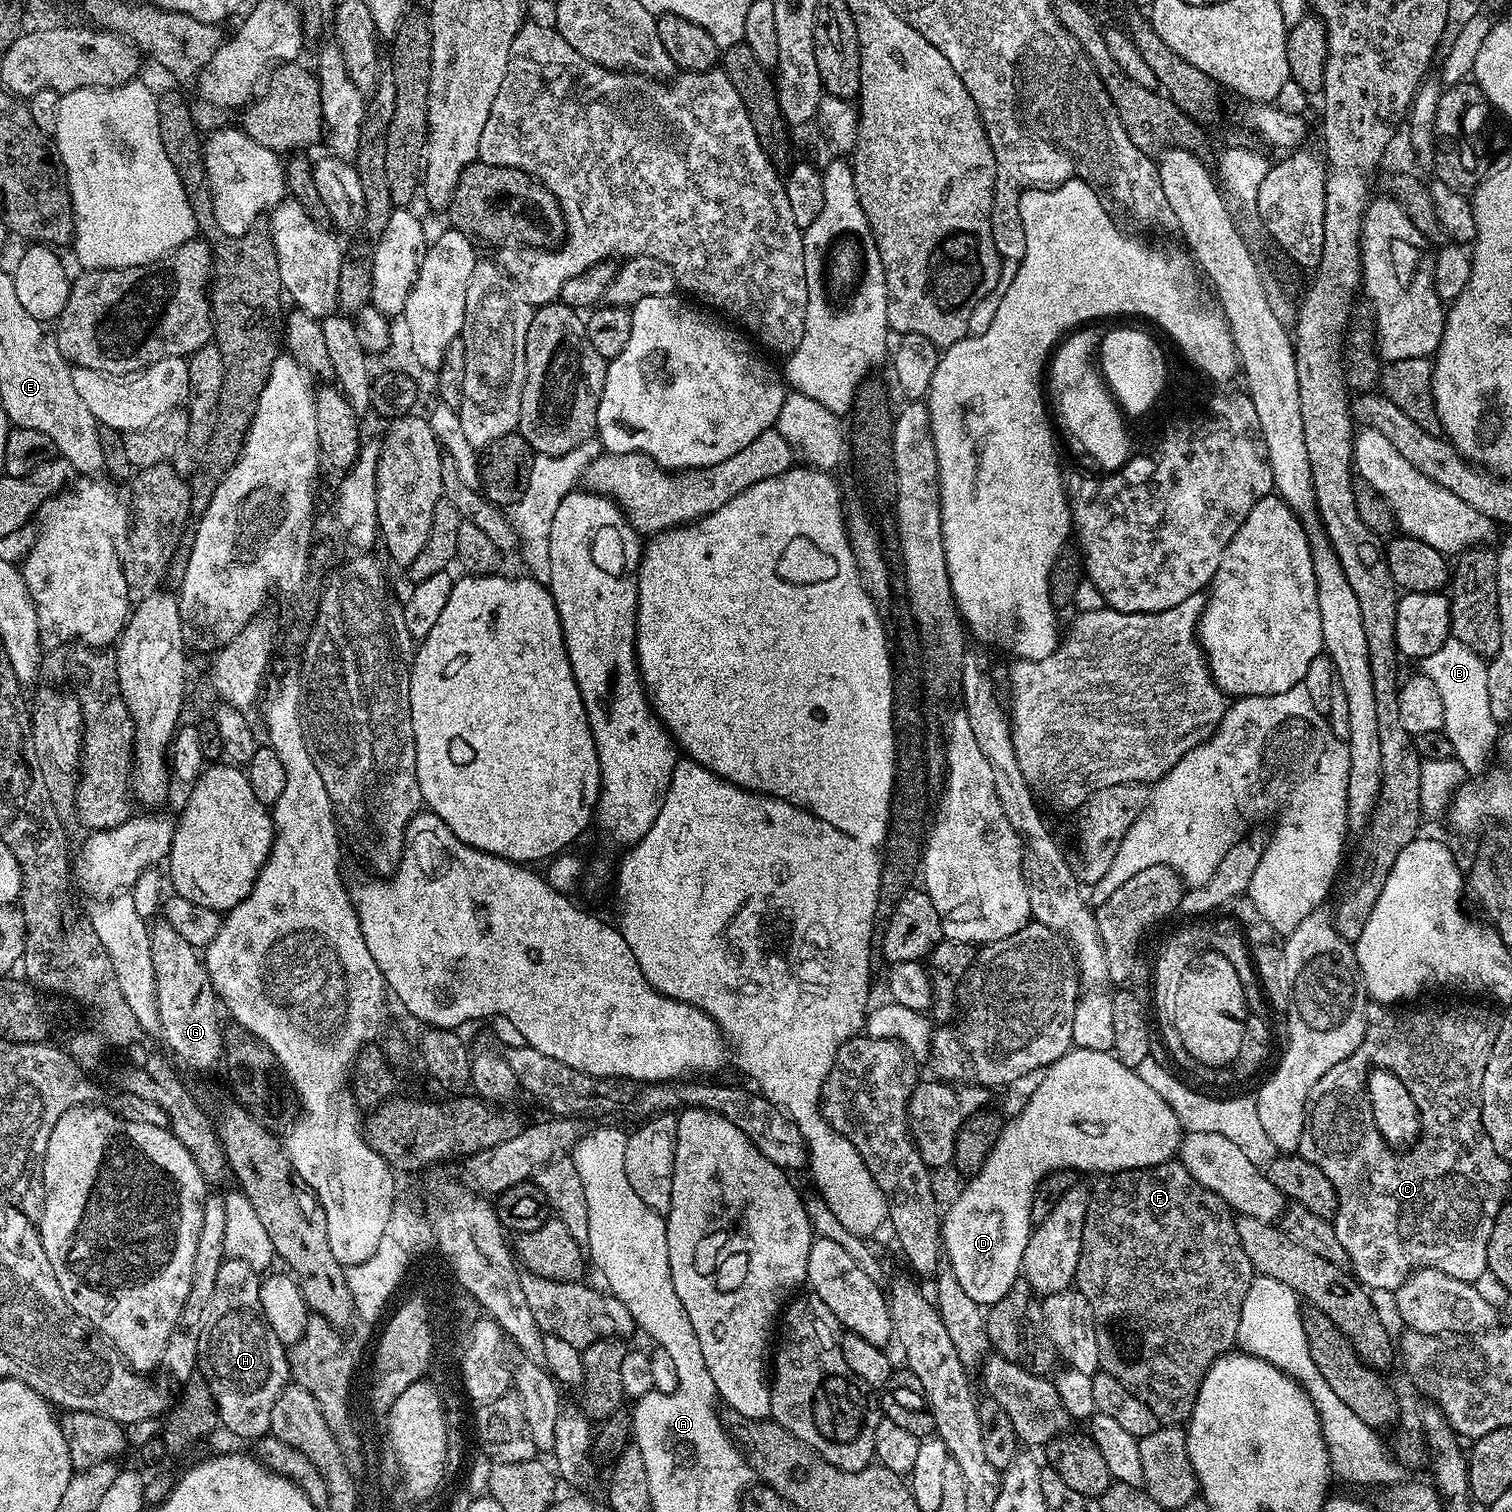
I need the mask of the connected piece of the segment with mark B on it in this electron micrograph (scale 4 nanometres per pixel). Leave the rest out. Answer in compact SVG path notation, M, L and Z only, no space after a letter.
M1452 636L1434 654L1423 657L1420 664L1421 675L1430 678L1437 686L1438 694L1442 695L1442 730L1451 742L1453 755L1465 769L1478 767L1487 755L1489 757L1493 753L1500 733L1489 708L1487 661Z

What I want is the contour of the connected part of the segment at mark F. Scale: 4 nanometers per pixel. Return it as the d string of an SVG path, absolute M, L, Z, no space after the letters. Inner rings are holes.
M1173 1158L1167 1160L1164 1164L1155 1164L1149 1168L1131 1168L1130 1170L1122 1170L1121 1172L1110 1172L1099 1177L1100 1180L1096 1185L1091 1185L1088 1205L1086 1206L1086 1214L1084 1215L1084 1225L1082 1226L1082 1250L1078 1254L1078 1266L1076 1267L1076 1279L1074 1281L1075 1291L1080 1291L1084 1295L1084 1300L1088 1303L1088 1308L1092 1311L1092 1328L1091 1331L1098 1342L1098 1358L1100 1359L1100 1367L1106 1373L1114 1378L1118 1378L1118 1382L1122 1382L1122 1386L1126 1386L1126 1390L1130 1390L1130 1394L1134 1394L1134 1398L1138 1398L1146 1406L1150 1406L1150 1410L1154 1410L1154 1414L1164 1426L1180 1426L1187 1421L1192 1415L1192 1407L1196 1401L1196 1395L1200 1392L1202 1386L1202 1378L1210 1370L1210 1366L1216 1359L1226 1352L1233 1351L1236 1344L1236 1335L1238 1334L1238 1322L1242 1318L1242 1302L1246 1298L1246 1290L1250 1290L1254 1279L1252 1271L1252 1263L1250 1258L1246 1258L1246 1250L1242 1250L1242 1242L1238 1242L1238 1230L1236 1229L1236 1221L1234 1212L1229 1208L1228 1204L1219 1196L1218 1192L1211 1192L1206 1186L1202 1186L1191 1176L1190 1171L1179 1159Z

